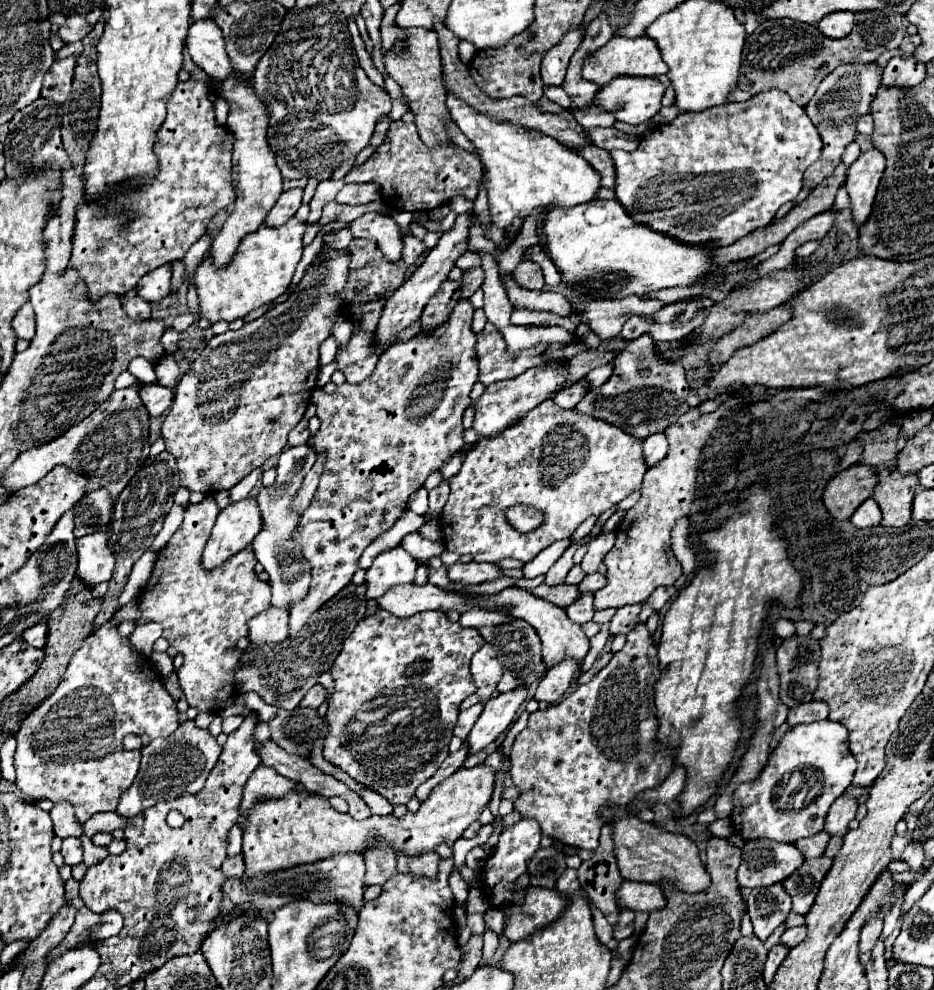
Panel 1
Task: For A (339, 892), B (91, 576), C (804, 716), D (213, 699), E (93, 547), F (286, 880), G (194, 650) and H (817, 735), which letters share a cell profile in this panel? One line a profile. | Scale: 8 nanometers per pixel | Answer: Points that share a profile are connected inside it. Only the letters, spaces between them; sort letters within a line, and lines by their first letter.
A F
B E
C
D G
H

